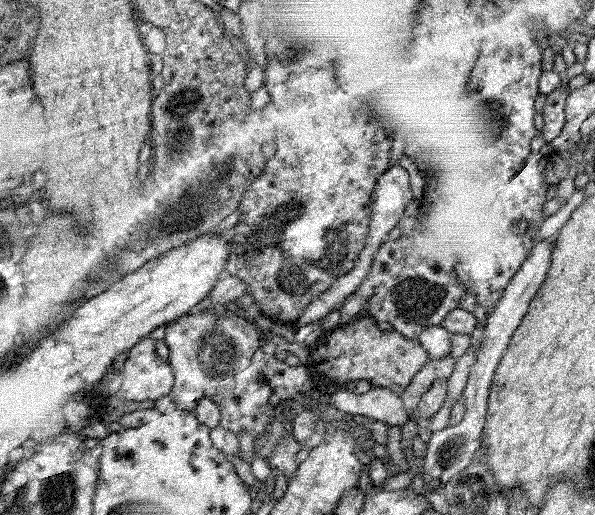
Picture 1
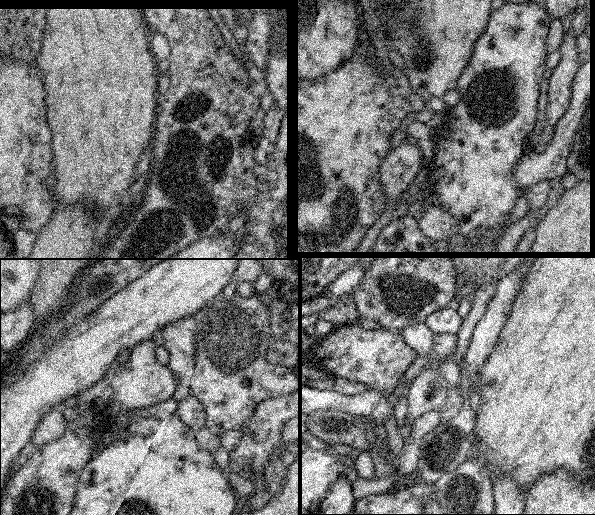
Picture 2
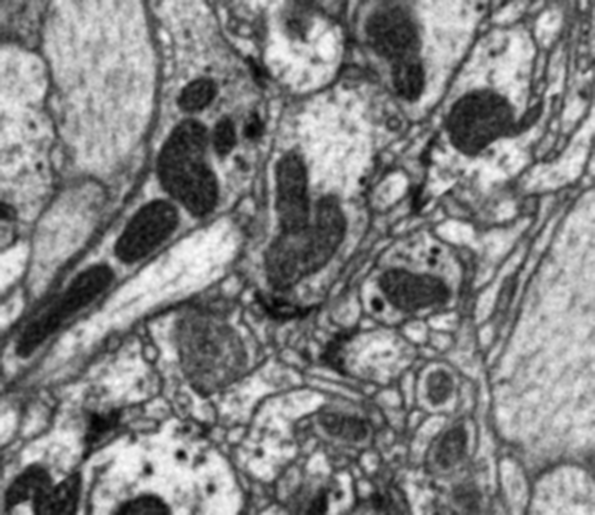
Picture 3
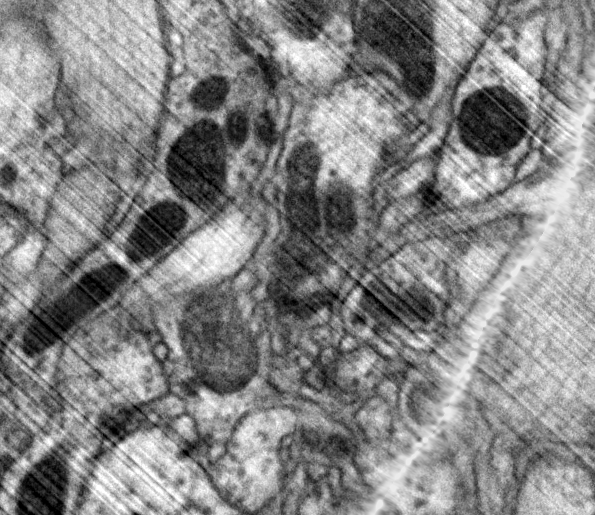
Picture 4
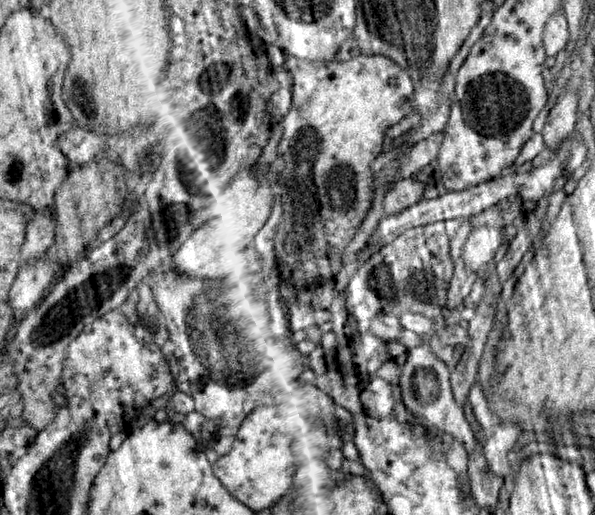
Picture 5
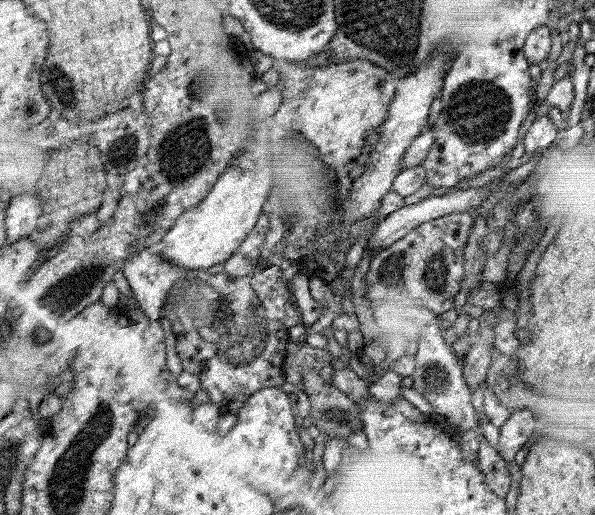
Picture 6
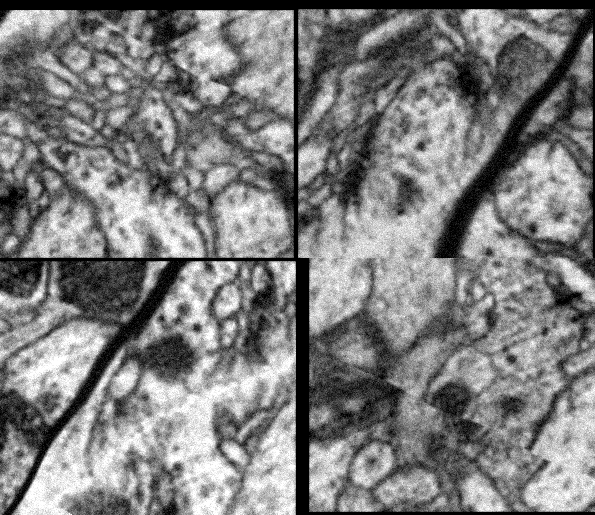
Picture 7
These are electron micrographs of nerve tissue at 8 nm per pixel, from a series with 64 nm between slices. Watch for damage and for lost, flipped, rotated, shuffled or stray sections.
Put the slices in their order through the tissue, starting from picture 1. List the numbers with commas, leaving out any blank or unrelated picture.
1, 2, 3, 4, 5, 6, 7

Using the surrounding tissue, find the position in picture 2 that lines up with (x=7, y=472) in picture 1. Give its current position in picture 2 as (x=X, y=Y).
(x=10, y=480)

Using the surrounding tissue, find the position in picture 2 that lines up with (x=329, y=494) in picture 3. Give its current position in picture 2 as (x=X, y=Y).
(x=324, y=493)

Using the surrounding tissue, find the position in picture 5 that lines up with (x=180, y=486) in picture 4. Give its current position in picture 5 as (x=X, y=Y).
(x=187, y=484)

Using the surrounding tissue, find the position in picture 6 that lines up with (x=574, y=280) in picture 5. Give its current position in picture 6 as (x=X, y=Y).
(x=584, y=276)

